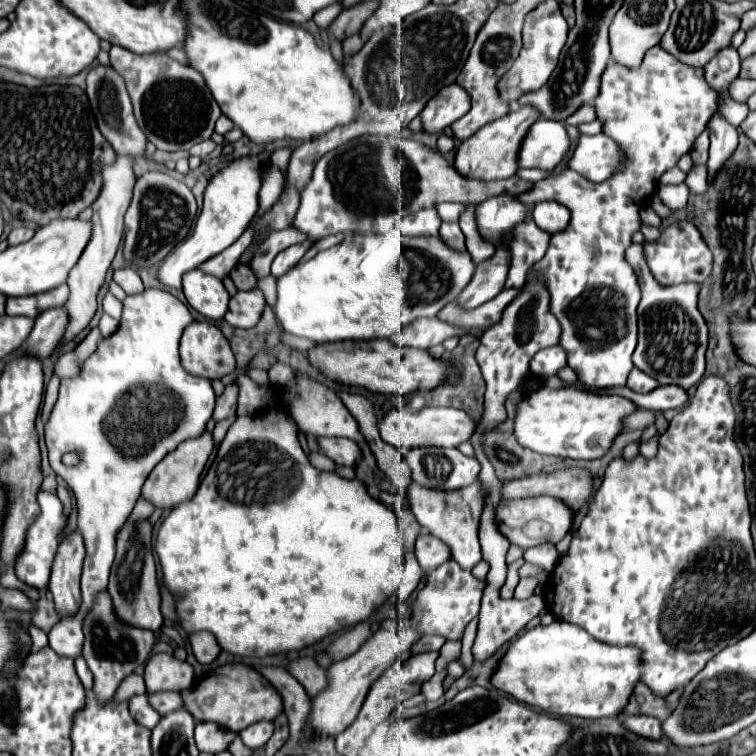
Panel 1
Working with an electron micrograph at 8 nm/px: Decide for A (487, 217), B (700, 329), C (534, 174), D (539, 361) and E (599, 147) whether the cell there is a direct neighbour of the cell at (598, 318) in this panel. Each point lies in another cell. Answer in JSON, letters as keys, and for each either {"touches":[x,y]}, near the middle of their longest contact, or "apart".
{"A":{"touches":[522,200]},"B":{"touches":[638,303]},"C":{"touches":[544,179]},"D":{"touches":[565,353]},"E":{"touches":[612,173]}}

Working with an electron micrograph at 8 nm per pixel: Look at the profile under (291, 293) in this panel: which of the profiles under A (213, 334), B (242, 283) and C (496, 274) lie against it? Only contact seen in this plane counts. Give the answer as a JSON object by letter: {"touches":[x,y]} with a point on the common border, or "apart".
{"A":"apart","B":"apart","C":{"touches":[467,284]}}

